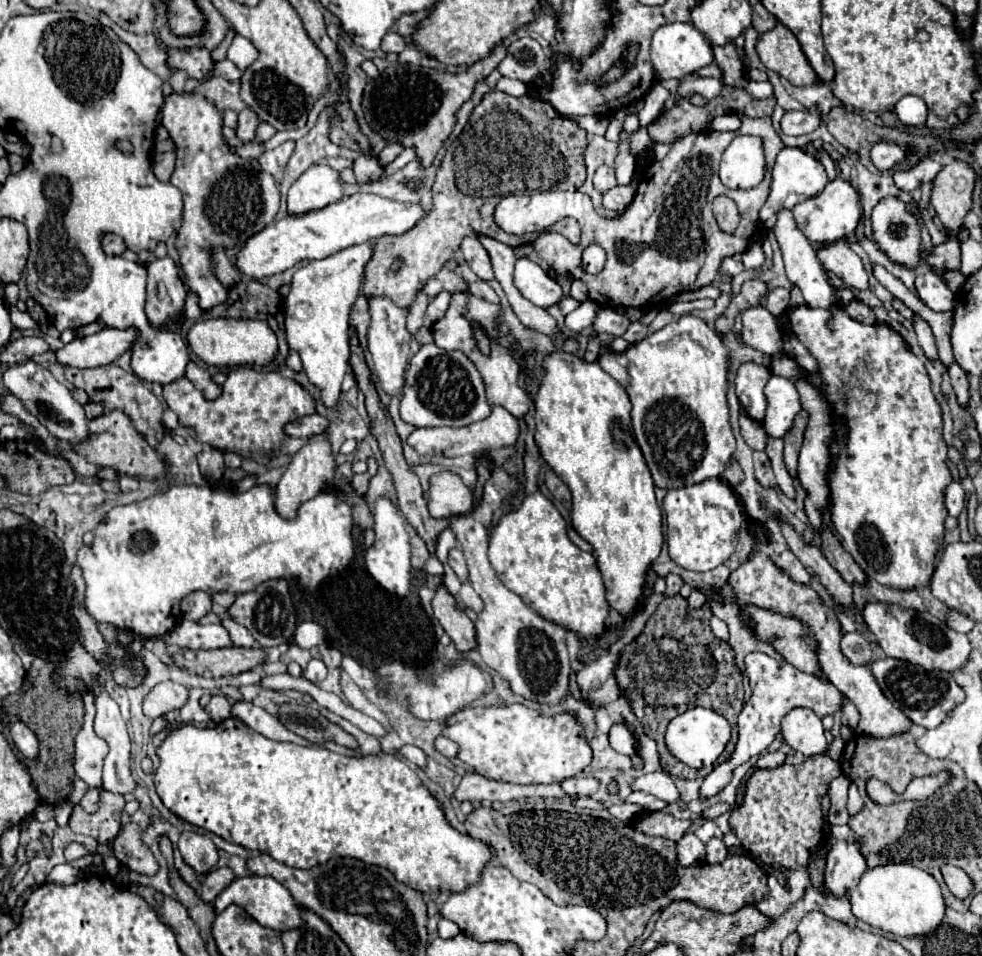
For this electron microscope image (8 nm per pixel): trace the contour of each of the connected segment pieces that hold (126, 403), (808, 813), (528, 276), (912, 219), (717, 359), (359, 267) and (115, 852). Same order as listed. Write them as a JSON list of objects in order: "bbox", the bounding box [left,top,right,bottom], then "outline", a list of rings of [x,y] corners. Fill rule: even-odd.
[{"bbox":[66,364,166,446],"outline":[[[106,364],[106,366],[98,366],[98,368],[70,368],[68,366],[66,380],[74,388],[86,390],[90,400],[100,402],[106,410],[120,408],[134,422],[138,432],[142,432],[142,436],[148,440],[150,446],[158,446],[158,442],[166,434],[164,426],[162,426],[162,404],[158,402],[158,398],[138,380],[138,376],[122,370],[118,364]]]},{"bbox":[730,756,840,870],"outline":[[[828,756],[824,758],[808,758],[804,764],[782,764],[774,770],[756,770],[746,782],[746,794],[742,806],[738,806],[730,814],[730,828],[736,838],[742,842],[752,856],[756,856],[764,864],[780,864],[788,870],[806,868],[812,860],[812,852],[824,846],[824,818],[820,800],[826,796],[828,786],[834,778],[838,778],[840,764]]]},{"bbox":[514,258,562,308],"outline":[[[518,258],[514,266],[514,286],[520,294],[540,308],[548,308],[562,300],[562,288],[538,264],[528,258]]]},{"bbox":[872,196,928,270],"outline":[[[886,196],[882,198],[874,210],[872,210],[872,236],[874,236],[874,244],[890,258],[890,262],[900,264],[904,268],[916,270],[920,266],[928,266],[922,258],[922,248],[920,248],[920,216],[910,212],[908,204],[898,198],[898,196]]]},{"bbox":[598,314,736,490],"outline":[[[684,314],[680,316],[678,320],[666,324],[664,328],[656,330],[654,334],[650,334],[648,338],[640,340],[634,344],[634,348],[626,348],[622,354],[614,354],[614,352],[602,352],[600,358],[598,358],[598,364],[612,376],[616,378],[628,392],[630,400],[632,400],[632,428],[634,428],[634,436],[636,436],[636,442],[640,444],[640,450],[644,454],[644,460],[652,472],[652,478],[654,478],[654,484],[668,490],[668,488],[676,488],[676,486],[688,486],[688,484],[696,484],[696,482],[702,482],[704,478],[714,478],[714,476],[720,476],[732,456],[732,452],[736,450],[736,438],[734,438],[734,432],[732,432],[732,426],[730,426],[730,408],[728,408],[728,398],[726,398],[726,392],[728,392],[728,374],[730,374],[730,350],[728,346],[724,344],[722,336],[710,328],[704,320],[692,316],[692,314]]]},{"bbox":[284,244,370,406],"outline":[[[358,244],[344,248],[324,260],[306,262],[292,276],[292,290],[284,300],[288,346],[300,354],[310,382],[322,388],[322,402],[326,406],[334,406],[338,402],[340,384],[348,372],[350,310],[358,296],[364,266],[370,256],[370,244]]]},{"bbox":[112,822,156,876],"outline":[[[136,822],[124,824],[120,834],[112,842],[112,856],[120,862],[122,868],[154,876],[156,874],[156,860],[150,848],[142,840],[144,832]]]}]

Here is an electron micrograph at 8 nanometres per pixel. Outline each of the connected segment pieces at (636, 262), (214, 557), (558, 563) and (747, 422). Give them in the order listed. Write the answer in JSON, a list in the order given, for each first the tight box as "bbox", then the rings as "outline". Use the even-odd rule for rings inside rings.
[{"bbox":[534,116,784,308],"outline":[[[736,116],[742,120],[740,130],[736,132],[690,132],[688,136],[672,143],[667,156],[663,160],[656,160],[648,168],[632,204],[628,206],[628,212],[624,212],[620,218],[604,218],[596,214],[590,197],[576,190],[572,216],[581,228],[580,244],[572,244],[558,232],[544,232],[534,240],[534,250],[556,274],[568,274],[576,280],[582,280],[588,286],[590,300],[604,308],[656,306],[674,298],[676,294],[710,284],[718,276],[722,258],[744,252],[748,246],[748,238],[758,230],[758,210],[766,202],[770,190],[770,174],[752,190],[726,188],[718,178],[722,152],[728,148],[732,138],[738,136],[738,132],[756,134],[766,142],[770,172],[776,154],[784,148],[780,136],[772,128],[770,116]],[[718,194],[730,196],[740,210],[740,224],[734,234],[722,232],[714,220],[712,200]],[[592,242],[600,244],[608,254],[608,262],[600,274],[588,274],[582,268],[582,250]],[[636,246],[640,248],[630,250]]]},{"bbox":[78,486,354,638],"outline":[[[172,486],[164,494],[112,508],[94,532],[92,546],[78,550],[78,566],[86,582],[84,606],[94,622],[112,624],[116,630],[130,630],[136,636],[152,638],[170,632],[180,618],[180,600],[192,590],[248,592],[256,582],[268,578],[300,578],[302,586],[316,588],[338,570],[346,568],[354,556],[352,514],[334,492],[320,492],[300,506],[294,520],[284,520],[274,512],[274,492],[270,486],[254,486],[238,494],[234,488]]]},{"bbox":[490,492,610,638],"outline":[[[540,492],[524,498],[520,510],[504,516],[490,534],[490,564],[502,584],[518,594],[544,620],[554,622],[580,638],[602,636],[610,606],[596,558],[574,546],[566,534],[566,522],[554,504]]]},{"bbox":[740,416,768,450],"outline":[[[740,416],[740,432],[752,450],[764,450],[768,434],[764,432],[764,426],[760,422],[748,416]]]}]

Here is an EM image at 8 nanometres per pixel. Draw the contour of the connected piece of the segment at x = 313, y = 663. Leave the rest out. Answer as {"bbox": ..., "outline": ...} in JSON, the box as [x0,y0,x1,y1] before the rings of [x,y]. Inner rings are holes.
{"bbox":[302,660,326,682],"outline":[[[310,660],[308,666],[304,668],[302,676],[308,678],[310,682],[320,682],[320,680],[324,680],[324,678],[326,678],[326,666],[324,666],[324,662],[320,662],[320,660]]]}

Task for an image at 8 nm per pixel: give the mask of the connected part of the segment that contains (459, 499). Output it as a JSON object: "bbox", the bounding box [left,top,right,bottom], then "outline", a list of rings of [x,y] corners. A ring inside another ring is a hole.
{"bbox":[428,470,472,518],"outline":[[[440,470],[430,476],[428,512],[432,518],[448,518],[456,510],[472,508],[472,490],[452,470]]]}

